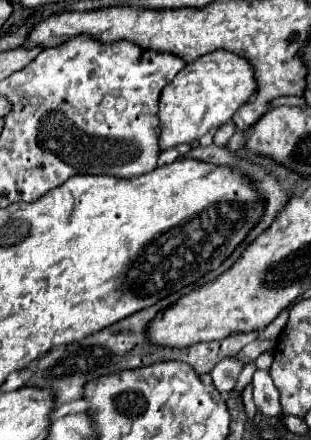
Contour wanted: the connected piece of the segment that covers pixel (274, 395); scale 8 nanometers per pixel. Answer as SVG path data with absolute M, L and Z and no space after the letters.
M257 370L253 376L253 396L255 404L261 414L265 416L279 416L281 404L279 404L279 392L273 384L273 378L269 376L269 370Z

